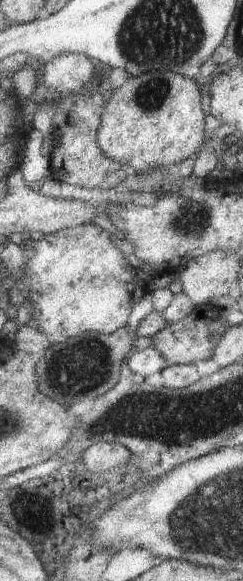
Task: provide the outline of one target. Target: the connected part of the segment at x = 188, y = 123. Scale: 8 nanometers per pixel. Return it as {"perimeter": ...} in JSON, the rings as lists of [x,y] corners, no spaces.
{"perimeter":[[[157,70],[129,76],[122,86],[112,88],[98,134],[101,150],[115,162],[133,167],[136,173],[168,169],[202,149],[205,142],[205,116],[201,108],[204,81]]]}

